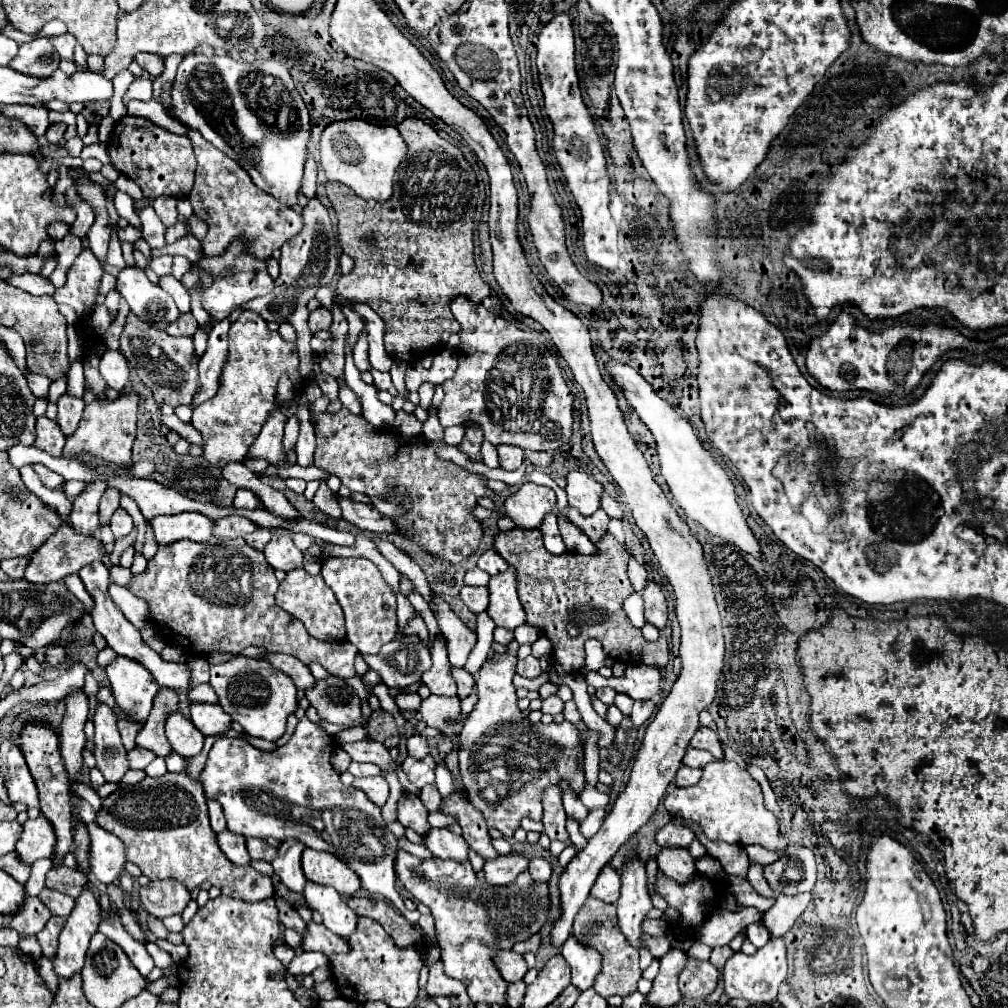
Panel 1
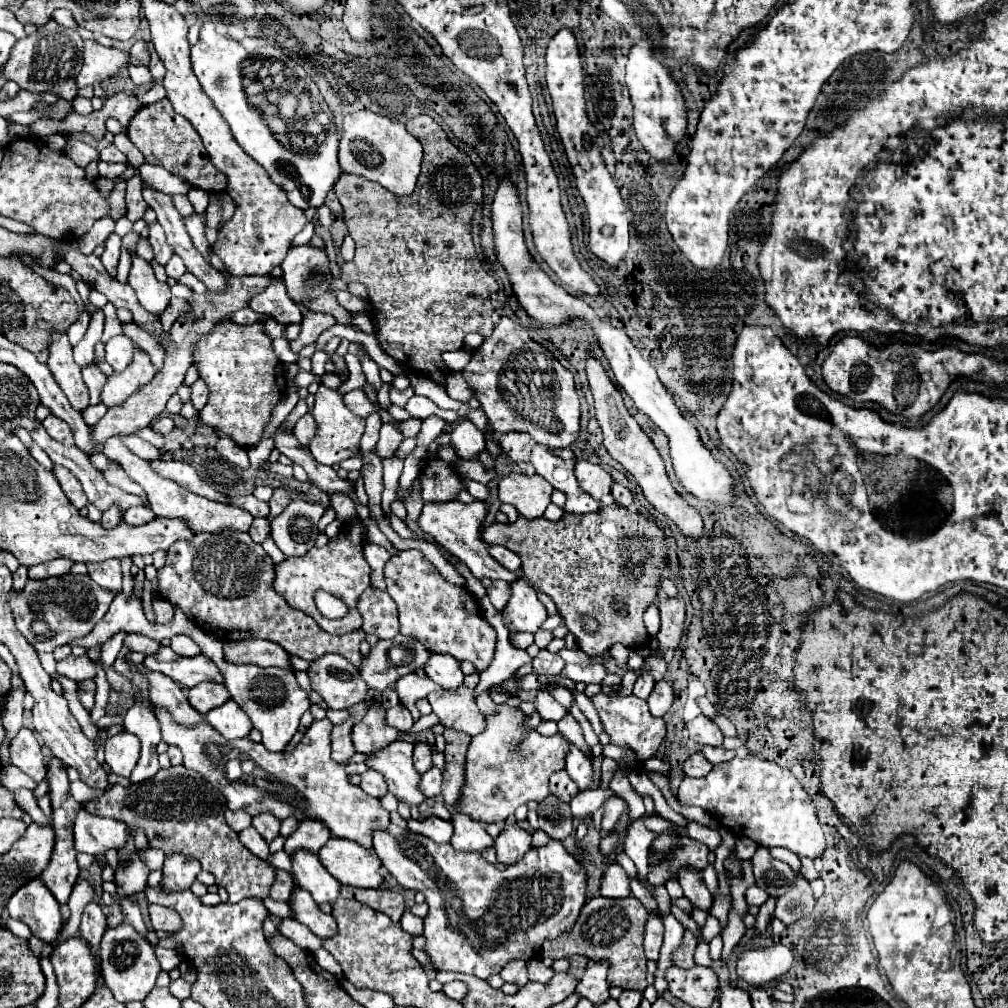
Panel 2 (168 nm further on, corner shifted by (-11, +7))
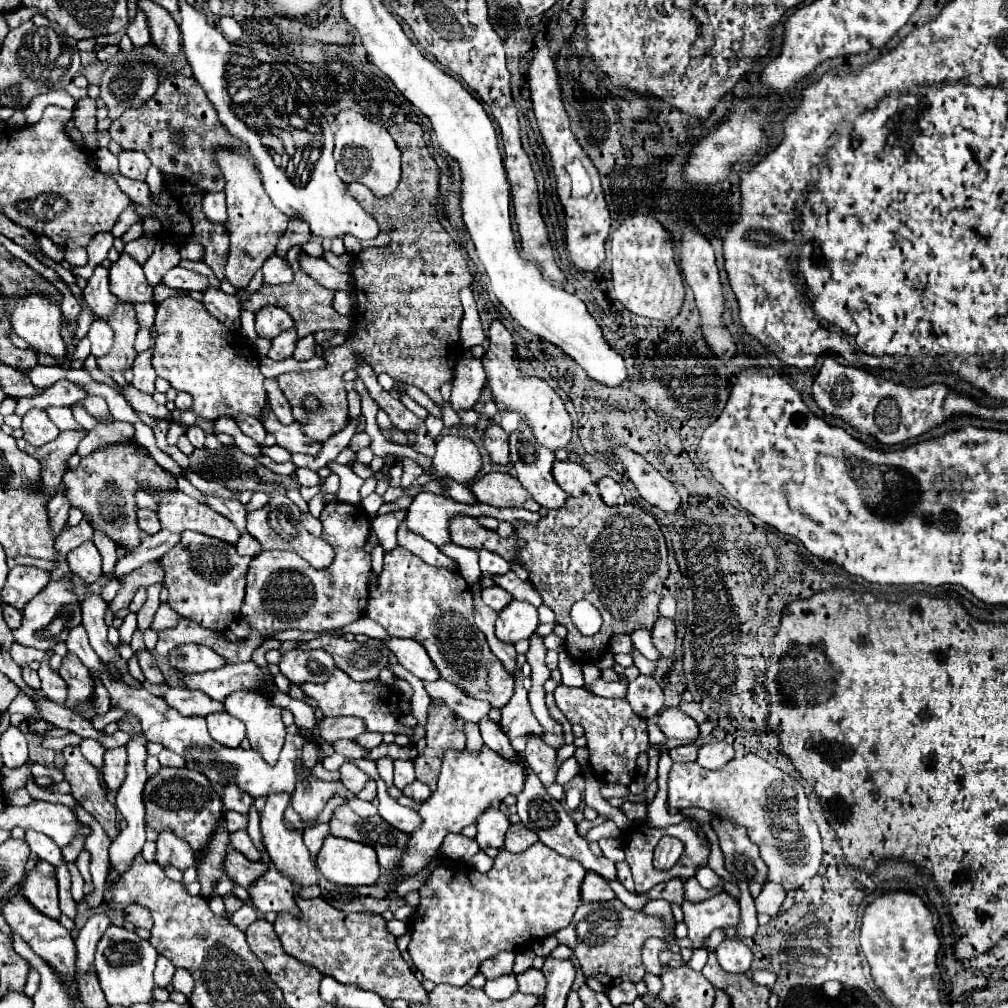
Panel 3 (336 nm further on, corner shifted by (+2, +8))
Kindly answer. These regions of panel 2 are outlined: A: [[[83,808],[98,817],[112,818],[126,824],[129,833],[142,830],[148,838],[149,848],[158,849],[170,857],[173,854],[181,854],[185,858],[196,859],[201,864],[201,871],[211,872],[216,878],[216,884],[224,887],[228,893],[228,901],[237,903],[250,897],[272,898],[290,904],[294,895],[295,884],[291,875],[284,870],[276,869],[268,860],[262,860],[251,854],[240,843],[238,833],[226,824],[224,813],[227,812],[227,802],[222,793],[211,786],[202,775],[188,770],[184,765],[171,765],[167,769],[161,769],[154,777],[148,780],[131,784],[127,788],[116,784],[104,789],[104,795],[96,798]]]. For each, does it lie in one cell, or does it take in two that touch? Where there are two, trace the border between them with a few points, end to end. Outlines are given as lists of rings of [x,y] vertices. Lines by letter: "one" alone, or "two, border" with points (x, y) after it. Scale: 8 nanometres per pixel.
A: two, border (277, 869), (269, 889), (269, 896)

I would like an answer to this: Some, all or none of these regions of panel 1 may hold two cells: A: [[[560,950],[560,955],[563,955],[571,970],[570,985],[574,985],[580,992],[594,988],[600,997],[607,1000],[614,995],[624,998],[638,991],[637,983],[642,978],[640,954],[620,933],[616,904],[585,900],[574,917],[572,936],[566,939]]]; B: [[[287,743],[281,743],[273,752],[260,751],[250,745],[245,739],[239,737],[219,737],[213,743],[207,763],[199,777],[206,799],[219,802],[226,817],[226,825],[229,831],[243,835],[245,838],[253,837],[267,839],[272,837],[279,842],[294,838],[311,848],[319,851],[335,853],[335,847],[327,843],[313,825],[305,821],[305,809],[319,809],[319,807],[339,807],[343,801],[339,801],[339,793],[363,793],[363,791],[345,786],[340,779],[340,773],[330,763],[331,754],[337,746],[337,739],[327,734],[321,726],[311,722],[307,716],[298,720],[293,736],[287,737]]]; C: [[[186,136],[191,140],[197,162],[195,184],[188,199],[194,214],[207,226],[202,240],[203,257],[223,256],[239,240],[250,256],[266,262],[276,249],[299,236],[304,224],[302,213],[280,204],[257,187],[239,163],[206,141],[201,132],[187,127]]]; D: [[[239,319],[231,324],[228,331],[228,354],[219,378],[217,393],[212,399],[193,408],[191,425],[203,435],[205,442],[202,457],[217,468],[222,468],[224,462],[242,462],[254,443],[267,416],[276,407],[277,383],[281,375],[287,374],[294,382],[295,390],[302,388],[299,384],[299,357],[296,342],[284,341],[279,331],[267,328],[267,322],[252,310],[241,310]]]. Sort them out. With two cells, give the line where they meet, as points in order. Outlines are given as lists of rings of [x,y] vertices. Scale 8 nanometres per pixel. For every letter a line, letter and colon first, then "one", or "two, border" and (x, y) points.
A: two, border (571, 936), (586, 947), (595, 949), (601, 957), (601, 969), (594, 978), (593, 987)
B: one
C: one
D: one

